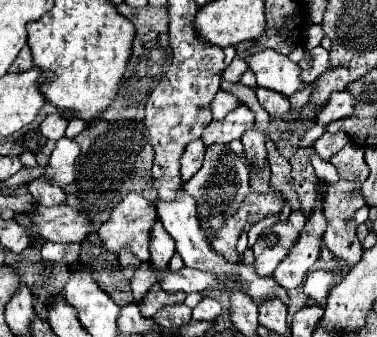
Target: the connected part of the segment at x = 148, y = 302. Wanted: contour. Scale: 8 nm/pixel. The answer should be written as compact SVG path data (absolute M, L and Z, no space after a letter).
M153 284L149 288L149 292L143 296L139 308L141 308L141 314L145 318L151 318L159 308L163 306L169 306L169 304L183 304L187 294L183 292L177 292L177 294L169 294L169 292L161 292L161 286L159 284Z

